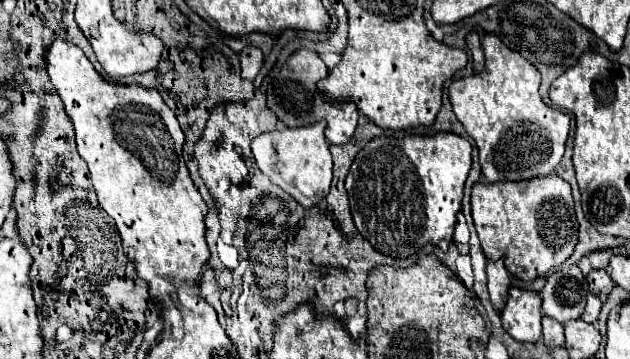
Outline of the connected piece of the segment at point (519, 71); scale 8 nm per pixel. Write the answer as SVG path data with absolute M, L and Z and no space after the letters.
M494 34L482 38L482 48L486 72L460 78L450 86L452 110L480 150L482 174L488 182L552 174L564 154L570 116L542 102L538 92L540 72L520 52L504 46Z

